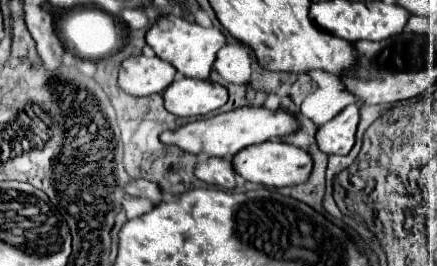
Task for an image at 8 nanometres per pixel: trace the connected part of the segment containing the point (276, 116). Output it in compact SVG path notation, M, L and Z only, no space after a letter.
M243 106L243 108L223 112L223 114L217 114L217 116L211 116L211 118L189 122L189 124L177 128L177 130L163 132L161 142L179 146L181 150L191 152L191 154L233 158L239 150L243 150L243 148L247 148L251 144L259 144L259 142L267 142L271 138L291 134L295 128L297 128L297 122L287 112L267 110L263 106Z

